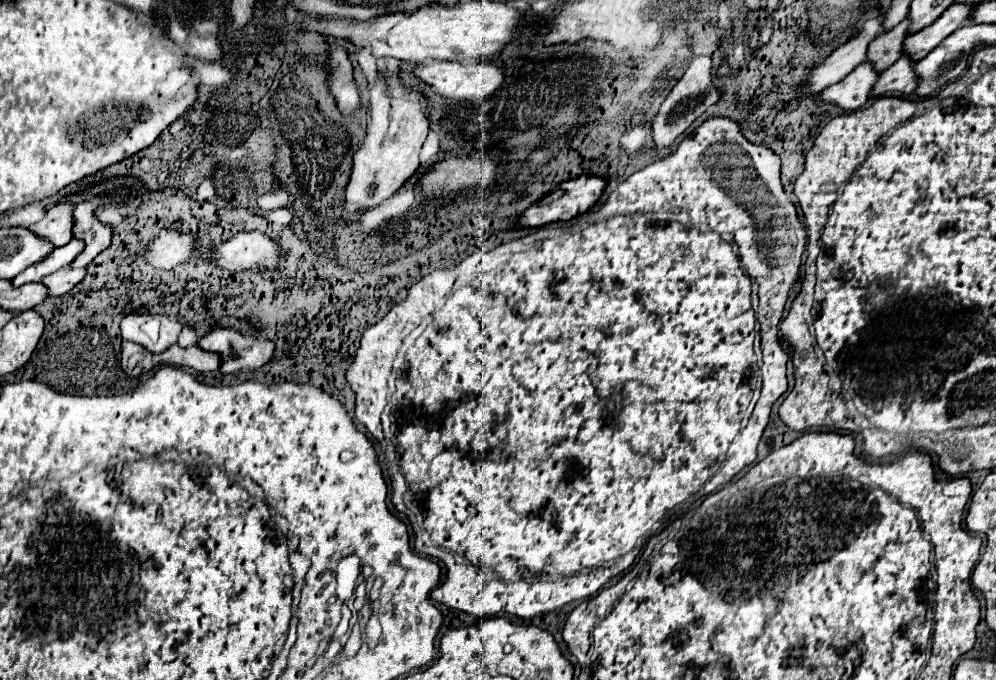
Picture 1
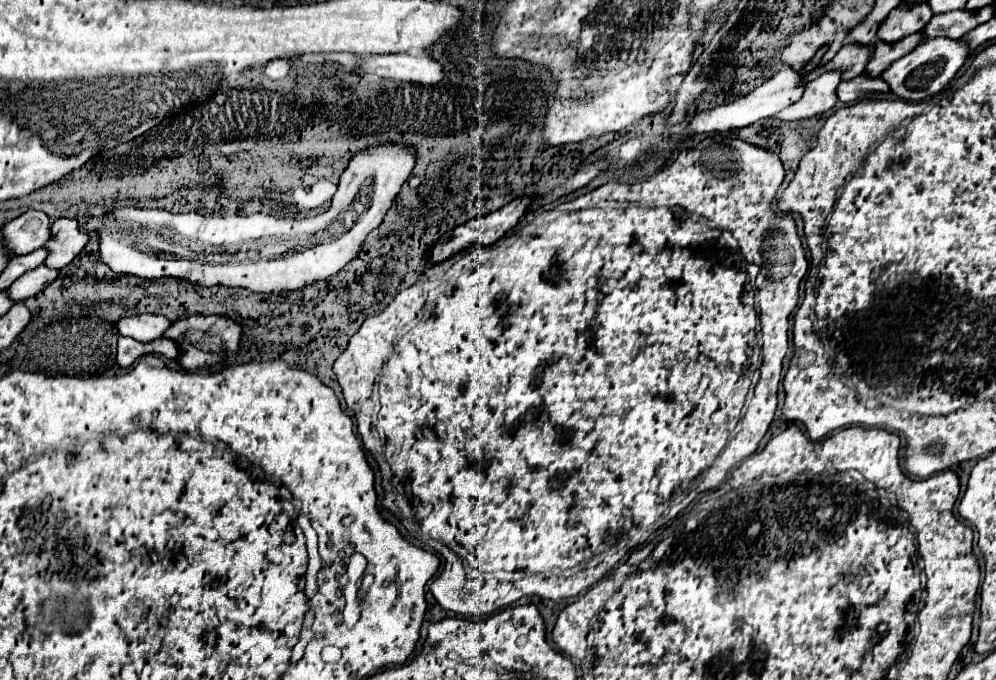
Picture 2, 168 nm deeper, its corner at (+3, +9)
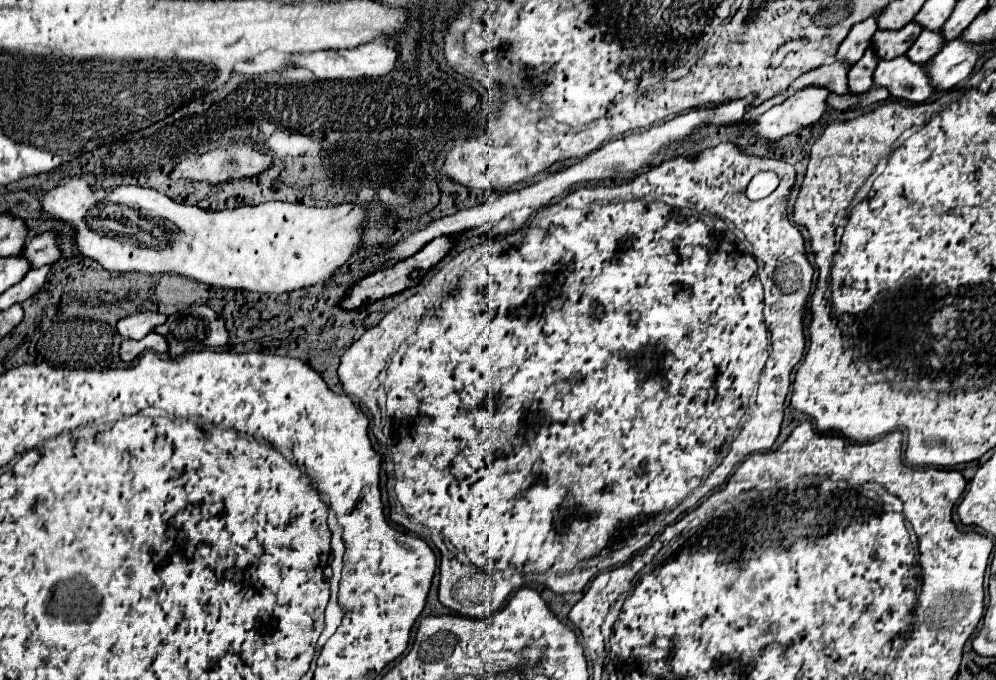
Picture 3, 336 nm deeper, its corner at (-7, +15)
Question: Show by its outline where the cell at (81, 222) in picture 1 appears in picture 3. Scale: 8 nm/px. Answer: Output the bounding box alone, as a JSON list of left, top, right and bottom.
[19,232,61,268]

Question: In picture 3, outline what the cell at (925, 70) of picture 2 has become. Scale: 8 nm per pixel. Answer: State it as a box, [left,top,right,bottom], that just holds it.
[873,56,935,104]

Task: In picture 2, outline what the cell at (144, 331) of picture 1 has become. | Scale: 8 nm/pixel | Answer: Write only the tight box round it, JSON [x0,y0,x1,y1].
[117,314,171,342]

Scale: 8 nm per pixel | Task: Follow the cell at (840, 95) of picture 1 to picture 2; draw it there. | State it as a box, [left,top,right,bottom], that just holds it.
[775,70,841,122]

